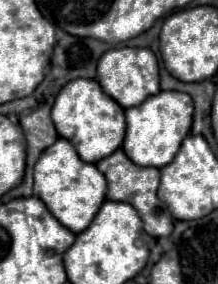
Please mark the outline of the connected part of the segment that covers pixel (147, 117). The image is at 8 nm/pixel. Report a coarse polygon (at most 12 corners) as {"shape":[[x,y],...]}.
{"shape":[[159,92],[127,108],[125,154],[163,168],[191,130],[193,100]]}

